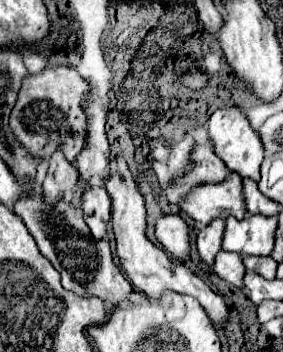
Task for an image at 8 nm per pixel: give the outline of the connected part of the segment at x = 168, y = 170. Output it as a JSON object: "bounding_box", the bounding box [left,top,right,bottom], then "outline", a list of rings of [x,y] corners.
{"bounding_box":[152,134,194,186],"outline":[[[186,134],[180,142],[174,142],[170,146],[170,156],[166,162],[152,162],[152,168],[160,180],[160,186],[168,186],[172,178],[180,176],[190,166],[190,150],[194,146],[194,138]]]}

